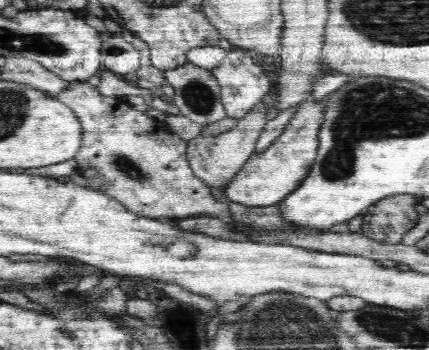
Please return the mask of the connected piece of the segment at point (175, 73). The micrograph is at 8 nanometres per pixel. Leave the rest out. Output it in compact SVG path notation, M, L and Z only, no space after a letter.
M188 61L166 70L165 77L175 92L172 103L191 121L205 126L227 117L213 70Z

